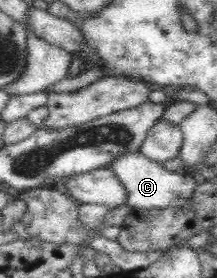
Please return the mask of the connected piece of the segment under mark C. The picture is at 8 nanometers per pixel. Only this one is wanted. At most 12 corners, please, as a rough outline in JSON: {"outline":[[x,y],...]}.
{"outline":[[140,151],[107,167],[132,208],[183,207],[192,176],[165,170]]}

